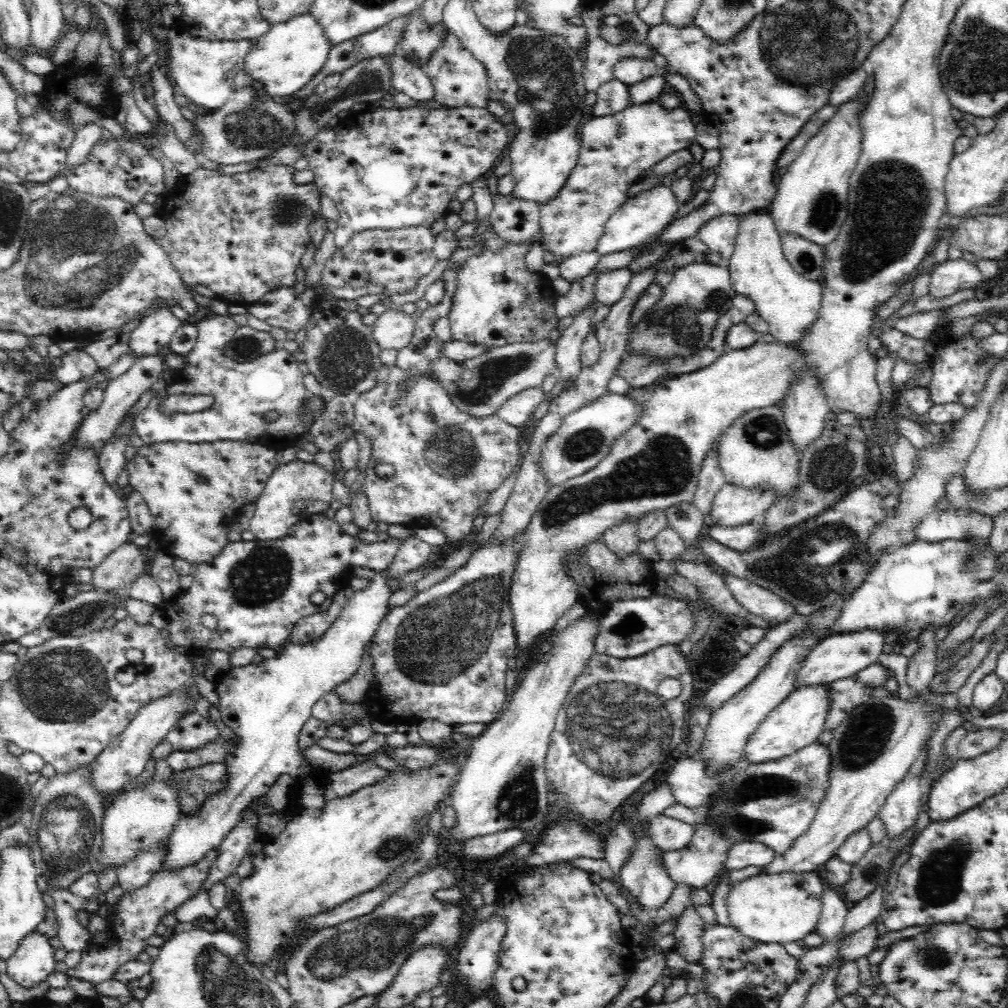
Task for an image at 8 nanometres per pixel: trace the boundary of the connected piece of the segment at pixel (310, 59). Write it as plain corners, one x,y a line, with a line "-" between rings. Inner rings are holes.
306,12
293,16
286,22
269,26
261,37
254,40
238,72
246,74
246,80
248,75
249,81
246,84
256,87
260,94
268,94
270,98
293,96
294,92
304,87
308,80
317,74
326,62
330,47
322,27

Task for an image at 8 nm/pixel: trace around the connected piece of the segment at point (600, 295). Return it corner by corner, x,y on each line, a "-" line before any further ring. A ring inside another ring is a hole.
628,268
600,270
595,285
597,302
606,304
606,306
612,306
615,302
618,302
626,288
628,288
630,278
631,271

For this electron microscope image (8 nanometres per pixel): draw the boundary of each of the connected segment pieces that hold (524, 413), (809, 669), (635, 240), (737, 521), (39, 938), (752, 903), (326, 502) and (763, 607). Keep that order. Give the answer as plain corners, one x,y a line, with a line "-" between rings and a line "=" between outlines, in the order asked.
540,387
524,390
515,396
512,396
497,411
497,415
510,425
520,428
531,420
540,404
543,403
543,392
=
862,628
852,632
834,632
822,639
809,653
797,672
794,681
795,688
800,686
816,686
816,684
829,684
834,680
857,675
867,666
878,662
884,650
886,632
=
662,183
656,184
648,190
644,190
628,197
626,202
622,202
612,214
610,218
604,222
604,230
600,234
600,238
596,240
596,248
594,250
604,256
612,254
612,252
624,252
634,246
644,244
652,235
658,235
666,225
672,222
672,217
681,207
675,199
671,187
=
726,483
712,498
708,524
735,527
753,523
763,517
777,498
774,489
763,491
=
37,930
29,933
6,960
7,974
20,986
34,986
55,970
55,949
49,938
=
813,872
761,873
731,886
726,896
728,922
740,934
765,944
802,940
814,932
820,916
824,879
=
299,459
286,465
279,465
267,481
262,494
255,500
255,513
249,522
249,530
256,539
276,540
290,532
290,528
312,514
330,509
332,485
336,478
317,463
306,463
=
727,571
719,572
724,585
728,587
736,603
748,612
763,617
766,622
774,625
781,624
796,612
777,594

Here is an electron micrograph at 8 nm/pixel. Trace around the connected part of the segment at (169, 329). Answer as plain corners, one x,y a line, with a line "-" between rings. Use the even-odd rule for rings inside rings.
169,306
152,310
138,324
138,327
129,334
129,353
138,357
156,355
166,347
174,332
184,324
178,320

